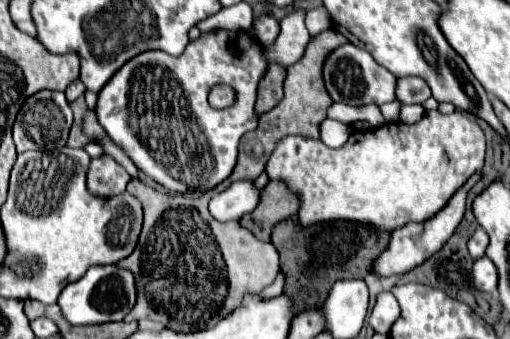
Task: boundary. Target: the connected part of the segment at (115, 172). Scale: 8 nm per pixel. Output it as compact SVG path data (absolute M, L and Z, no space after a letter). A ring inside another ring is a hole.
M110 155L90 159L88 167L88 191L98 199L110 199L122 195L130 183L130 175Z

